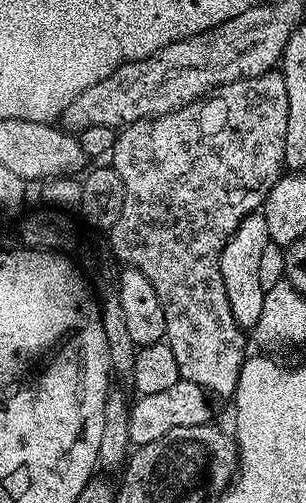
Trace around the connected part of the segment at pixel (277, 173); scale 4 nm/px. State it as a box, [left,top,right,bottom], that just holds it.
[109,70,289,397]

